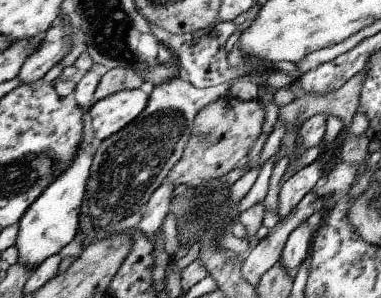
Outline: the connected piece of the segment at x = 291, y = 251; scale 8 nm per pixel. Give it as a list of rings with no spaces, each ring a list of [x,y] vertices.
[[[305,220],[303,224],[299,224],[299,226],[289,234],[289,239],[287,240],[280,260],[283,268],[293,273],[293,276],[302,265],[301,263],[309,255],[309,250],[312,246],[312,231],[314,231],[314,228]]]

